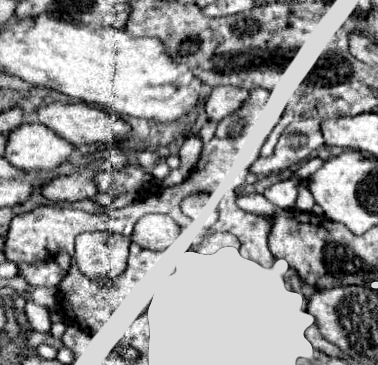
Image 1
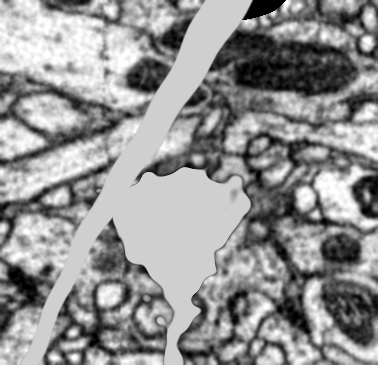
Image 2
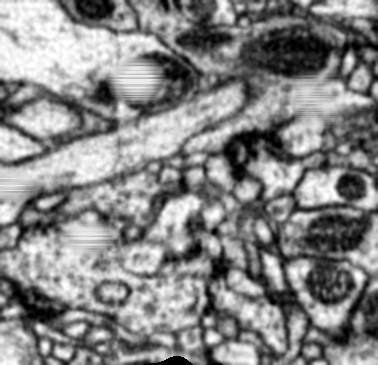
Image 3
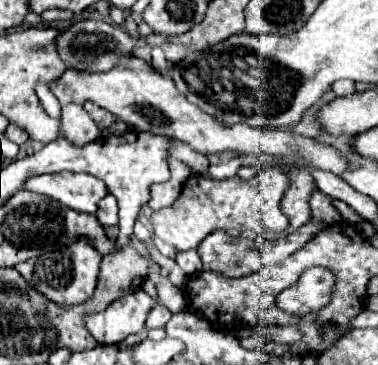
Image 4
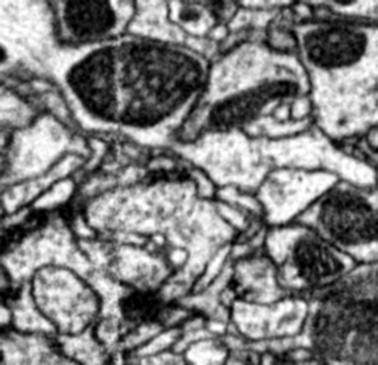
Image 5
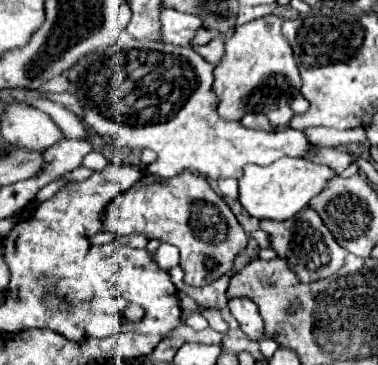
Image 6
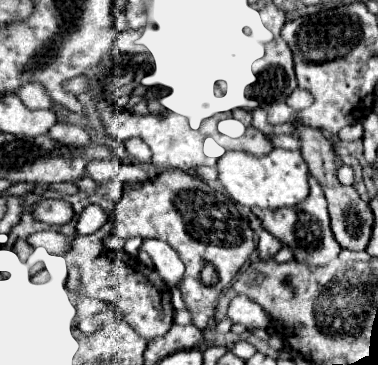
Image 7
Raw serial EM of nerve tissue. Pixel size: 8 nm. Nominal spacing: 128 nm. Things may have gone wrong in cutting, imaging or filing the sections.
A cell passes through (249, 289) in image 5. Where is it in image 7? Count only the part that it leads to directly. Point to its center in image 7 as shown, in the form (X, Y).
(336, 310)

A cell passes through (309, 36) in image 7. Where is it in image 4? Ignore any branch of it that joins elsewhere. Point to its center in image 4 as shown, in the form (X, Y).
(7, 66)

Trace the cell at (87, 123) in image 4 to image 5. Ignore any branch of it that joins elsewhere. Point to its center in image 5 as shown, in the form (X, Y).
(303, 107)

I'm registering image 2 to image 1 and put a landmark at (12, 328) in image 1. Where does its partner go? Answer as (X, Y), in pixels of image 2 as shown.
(15, 330)

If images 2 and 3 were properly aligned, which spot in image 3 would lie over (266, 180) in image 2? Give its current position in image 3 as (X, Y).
(256, 173)

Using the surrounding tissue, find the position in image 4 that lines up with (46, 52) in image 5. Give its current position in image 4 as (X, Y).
(331, 52)

